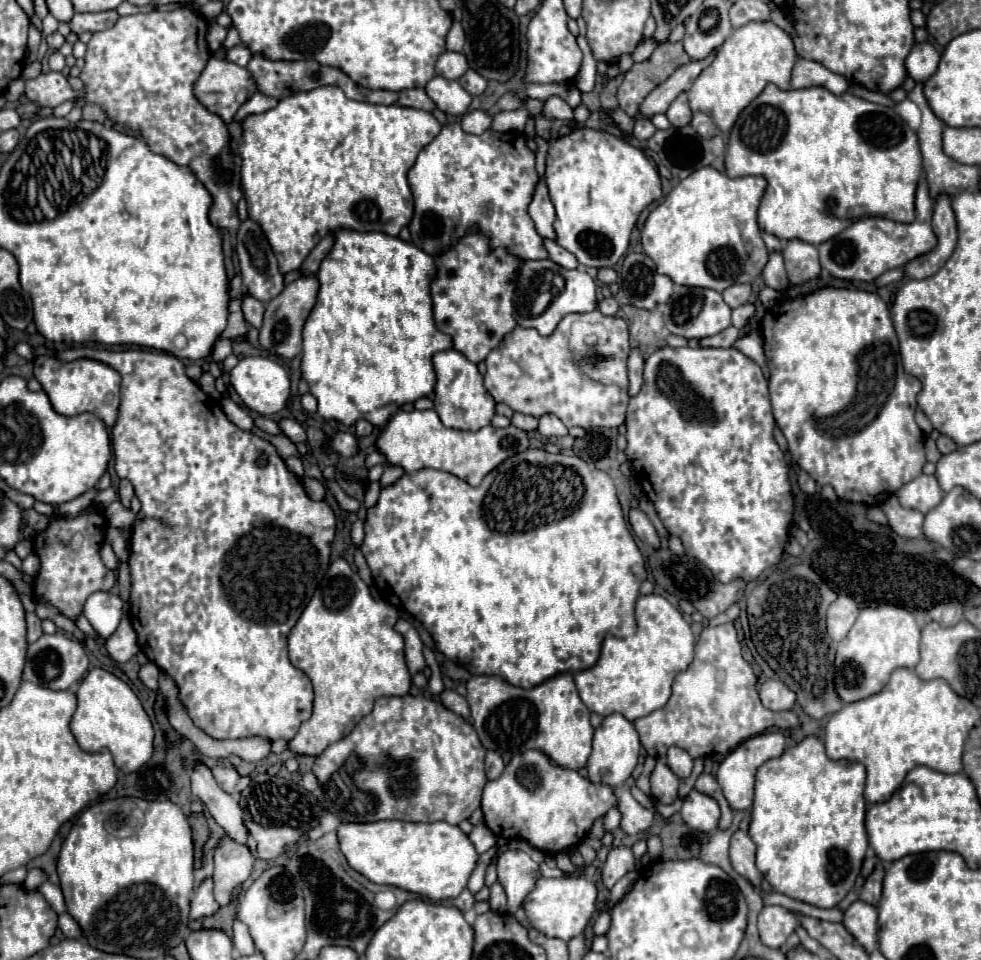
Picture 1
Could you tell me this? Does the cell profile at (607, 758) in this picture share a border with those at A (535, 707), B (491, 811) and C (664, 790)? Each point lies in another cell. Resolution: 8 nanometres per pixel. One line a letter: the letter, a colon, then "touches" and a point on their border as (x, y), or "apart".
A: touches (591, 749)
B: touches (598, 782)
C: apart

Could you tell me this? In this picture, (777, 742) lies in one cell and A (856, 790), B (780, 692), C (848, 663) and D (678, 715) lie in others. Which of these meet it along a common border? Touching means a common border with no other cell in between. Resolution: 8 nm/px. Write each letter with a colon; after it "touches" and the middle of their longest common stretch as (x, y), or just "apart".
A: touches (756, 772)
B: apart
C: apart
D: touches (747, 739)

